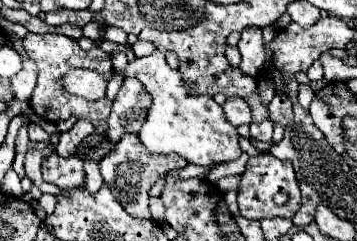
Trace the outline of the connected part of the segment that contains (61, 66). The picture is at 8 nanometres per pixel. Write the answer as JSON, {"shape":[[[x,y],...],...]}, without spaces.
{"shape":[[[27,33],[23,37],[23,49],[37,65],[37,85],[35,85],[35,91],[29,101],[37,117],[51,121],[51,123],[69,119],[71,115],[77,115],[79,119],[89,117],[93,121],[105,121],[109,117],[109,113],[111,113],[111,99],[109,97],[103,97],[99,101],[85,101],[81,97],[73,97],[73,95],[65,93],[65,89],[61,89],[61,77],[65,73],[69,73],[69,69],[93,69],[95,73],[101,73],[105,77],[105,81],[111,81],[113,65],[111,65],[111,59],[105,51],[101,51],[99,47],[83,51],[75,39],[59,35],[59,33],[43,33],[43,35]]]}

